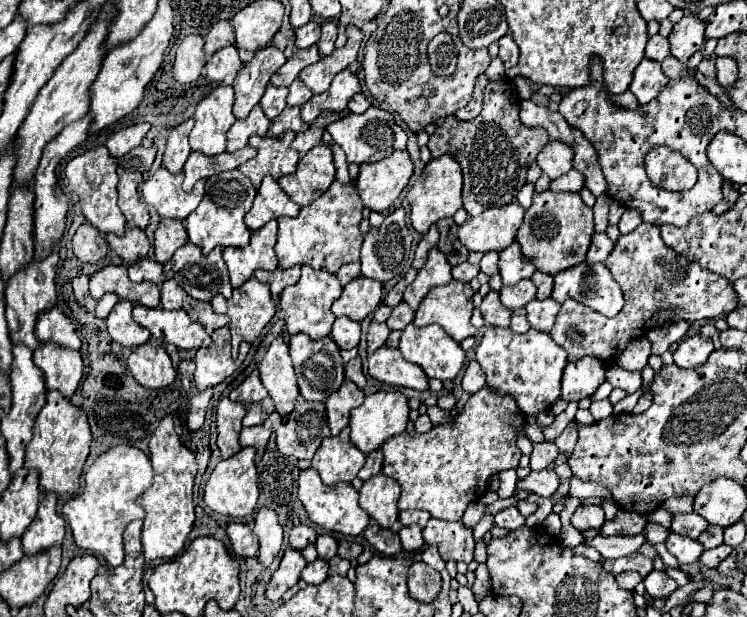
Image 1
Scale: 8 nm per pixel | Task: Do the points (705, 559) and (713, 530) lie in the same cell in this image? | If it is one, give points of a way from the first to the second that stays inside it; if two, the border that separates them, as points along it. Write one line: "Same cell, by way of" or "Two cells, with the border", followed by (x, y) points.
Two cells, with the border (705, 550), (713, 549), (714, 547), (719, 547), (720, 545), (722, 545), (723, 542)

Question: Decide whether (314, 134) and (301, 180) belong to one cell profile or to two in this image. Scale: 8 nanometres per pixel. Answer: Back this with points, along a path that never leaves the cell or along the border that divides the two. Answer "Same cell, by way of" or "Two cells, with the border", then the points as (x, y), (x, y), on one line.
Two cells, with the border (301, 156), (304, 156), (306, 153), (308, 153), (308, 151), (311, 151), (314, 147), (316, 147), (316, 145), (322, 144)

